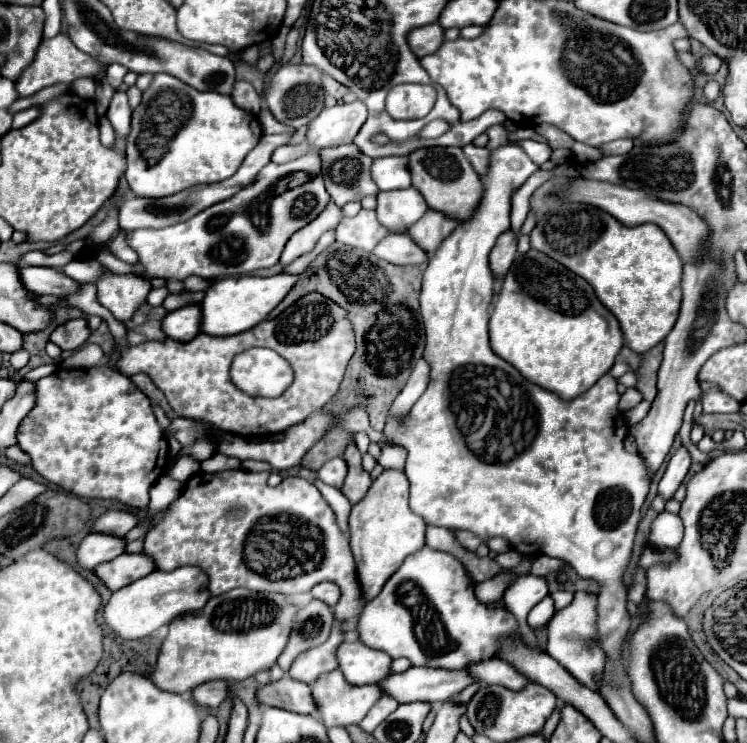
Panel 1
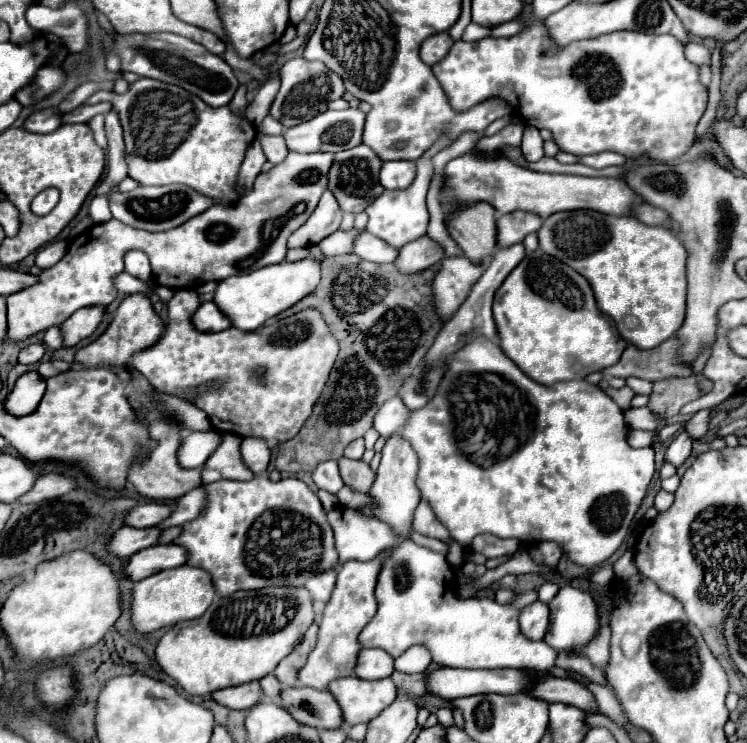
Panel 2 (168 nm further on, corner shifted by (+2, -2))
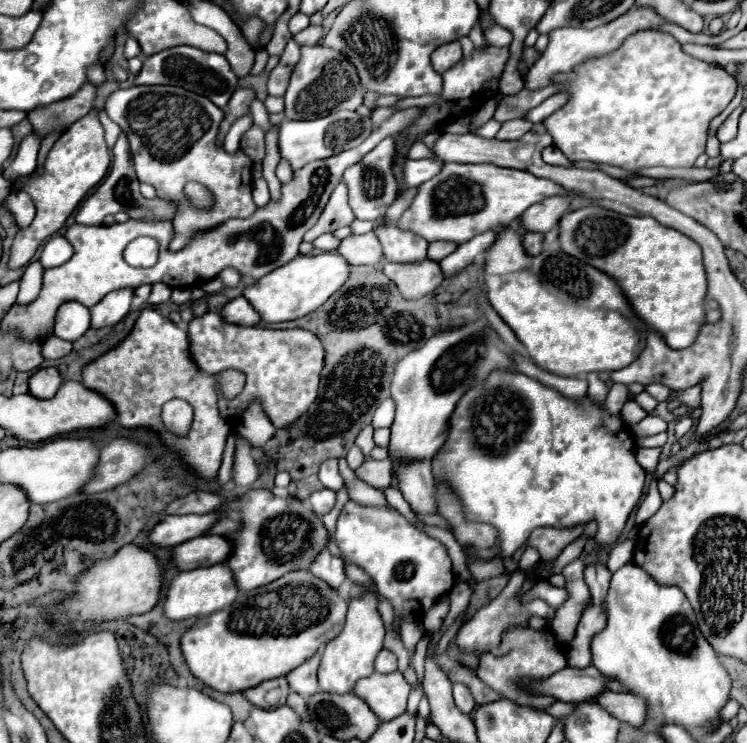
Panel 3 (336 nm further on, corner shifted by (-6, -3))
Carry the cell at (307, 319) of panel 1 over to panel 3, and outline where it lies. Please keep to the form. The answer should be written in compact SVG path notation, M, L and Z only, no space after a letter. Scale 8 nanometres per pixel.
M206 313L202 317L196 317L190 327L188 327L188 337L190 337L190 353L194 357L194 361L198 363L198 367L210 375L218 375L226 369L236 369L242 371L246 375L246 385L244 391L238 393L234 399L226 399L220 397L218 407L220 413L232 423L236 425L240 413L254 401L260 399L266 415L270 417L270 421L276 427L286 427L292 421L296 421L302 413L306 413L306 409L312 405L312 401L318 395L318 383L320 383L320 371L324 367L324 347L320 343L320 339L314 333L308 333L306 329L286 329L286 331L276 331L276 329L266 329L266 327L240 327L240 325L232 325L226 323L218 313Z

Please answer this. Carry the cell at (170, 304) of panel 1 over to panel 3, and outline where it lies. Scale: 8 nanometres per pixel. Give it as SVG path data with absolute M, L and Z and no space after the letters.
M35 261L26 267L24 275L20 280L16 303L28 304L39 295L44 273L44 268L39 263Z

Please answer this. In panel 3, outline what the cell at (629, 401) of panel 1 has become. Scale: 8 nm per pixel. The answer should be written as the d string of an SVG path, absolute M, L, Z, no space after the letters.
M642 391L640 395L636 395L634 401L636 401L636 403L638 403L646 413L652 413L652 409L658 405L658 401L656 401L654 397L650 397L646 391Z

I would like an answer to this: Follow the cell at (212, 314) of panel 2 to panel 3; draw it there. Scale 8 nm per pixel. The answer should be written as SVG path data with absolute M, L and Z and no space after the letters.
M244 297L228 301L220 315L228 323L236 323L236 325L258 325L260 323L260 315L256 313L256 309Z

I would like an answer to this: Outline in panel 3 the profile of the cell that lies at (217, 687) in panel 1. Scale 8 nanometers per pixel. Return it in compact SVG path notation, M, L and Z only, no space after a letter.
M286 677L264 681L252 689L246 689L246 697L252 705L262 709L274 709L278 705L286 703L286 697L290 693L290 685Z

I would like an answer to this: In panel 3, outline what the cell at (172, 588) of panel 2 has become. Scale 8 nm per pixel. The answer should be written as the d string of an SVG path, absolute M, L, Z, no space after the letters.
M220 563L220 565L200 567L192 571L180 571L170 583L164 609L166 609L168 619L180 621L180 619L200 617L200 615L210 615L214 611L220 611L226 605L230 605L236 597L238 597L236 579L232 579L232 571L224 563Z

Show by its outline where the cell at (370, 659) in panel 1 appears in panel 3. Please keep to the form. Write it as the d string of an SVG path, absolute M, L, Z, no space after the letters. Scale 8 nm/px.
M382 649L376 657L376 671L378 673L394 673L396 671L396 655L388 649Z

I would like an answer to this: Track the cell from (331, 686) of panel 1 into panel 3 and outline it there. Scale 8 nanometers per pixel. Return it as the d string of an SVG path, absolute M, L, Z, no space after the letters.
M394 671L388 675L374 673L368 679L360 679L354 693L362 697L382 721L392 721L406 711L410 689L412 687L406 683L402 673Z

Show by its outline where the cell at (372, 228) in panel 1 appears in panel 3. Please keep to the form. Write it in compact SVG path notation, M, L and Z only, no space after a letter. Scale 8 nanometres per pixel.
M320 235L316 241L312 241L312 245L318 249L318 251L336 251L338 249L338 239L334 235Z

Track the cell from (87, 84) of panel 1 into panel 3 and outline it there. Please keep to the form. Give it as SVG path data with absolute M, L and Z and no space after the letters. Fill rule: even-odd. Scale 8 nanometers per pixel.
M142 85L114 91L106 99L104 109L128 137L138 181L152 185L160 199L176 201L176 217L172 221L176 235L170 243L172 251L184 249L196 233L216 229L216 225L234 217L246 219L256 211L252 201L252 159L242 151L228 155L224 149L216 147L216 135L224 113L208 97L184 87ZM188 181L202 183L214 193L216 205L210 211L190 207L182 193Z

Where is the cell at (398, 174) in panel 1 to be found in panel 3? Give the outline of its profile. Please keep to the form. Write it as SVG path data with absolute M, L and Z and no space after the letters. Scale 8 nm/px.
M434 157L434 159L418 159L418 161L412 161L408 159L404 163L404 183L408 187L418 187L420 183L432 179L436 173L440 173L444 161Z

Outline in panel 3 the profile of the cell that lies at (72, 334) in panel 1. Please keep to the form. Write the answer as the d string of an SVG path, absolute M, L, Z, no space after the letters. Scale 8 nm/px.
M116 289L116 293L108 293L98 305L90 309L92 329L118 323L130 311L132 297L134 297L134 289Z

